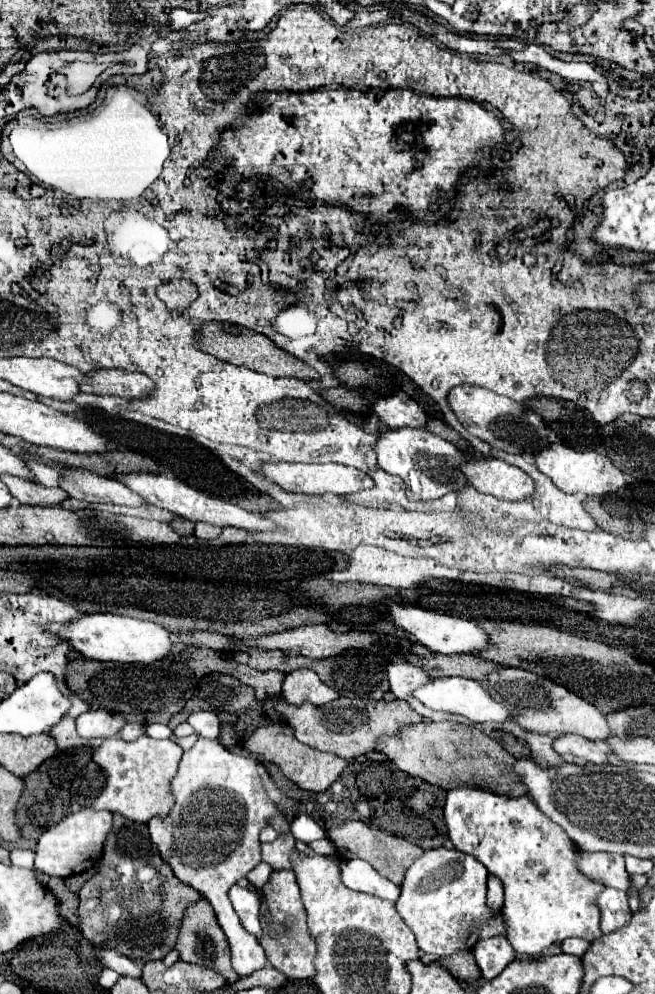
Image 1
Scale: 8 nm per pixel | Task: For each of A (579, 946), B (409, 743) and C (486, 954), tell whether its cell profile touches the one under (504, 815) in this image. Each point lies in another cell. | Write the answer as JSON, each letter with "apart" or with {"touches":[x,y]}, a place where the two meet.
{"A":{"touches":[577,937]},"B":{"touches":[489,791]},"C":{"touches":[511,945]}}

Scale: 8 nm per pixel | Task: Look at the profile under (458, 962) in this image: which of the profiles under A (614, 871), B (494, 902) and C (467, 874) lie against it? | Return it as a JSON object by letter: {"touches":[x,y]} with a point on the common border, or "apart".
{"A":"apart","B":"apart","C":{"touches":[455,952]}}

